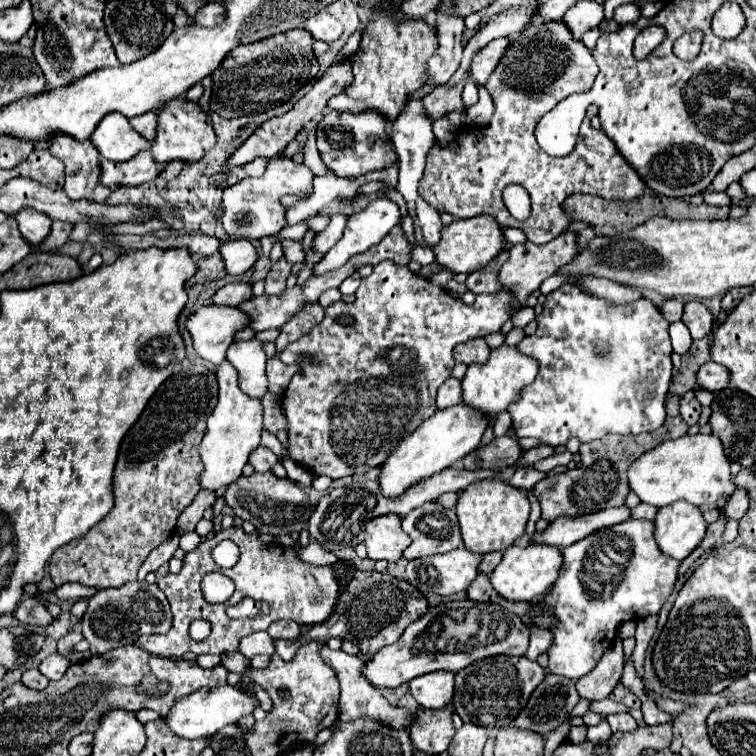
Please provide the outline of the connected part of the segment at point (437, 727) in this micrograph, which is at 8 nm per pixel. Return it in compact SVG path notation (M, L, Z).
M444 707L440 711L438 709L428 711L428 721L424 721L424 725L418 725L416 729L410 729L410 739L416 751L440 755L448 749L452 733L454 733L452 711L450 707Z

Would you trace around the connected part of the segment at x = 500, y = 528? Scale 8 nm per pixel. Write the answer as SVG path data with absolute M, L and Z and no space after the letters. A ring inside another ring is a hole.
M484 479L468 485L460 493L456 503L456 515L460 521L464 547L484 555L490 551L504 551L506 547L514 545L518 537L524 535L530 515L530 501L522 489L516 489L510 483L498 479Z

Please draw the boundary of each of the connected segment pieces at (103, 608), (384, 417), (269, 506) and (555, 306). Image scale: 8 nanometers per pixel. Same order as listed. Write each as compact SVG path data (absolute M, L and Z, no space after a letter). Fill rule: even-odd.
M130 581L116 589L104 589L90 597L88 611L82 617L82 635L90 641L92 655L104 655L112 649L136 643L142 635L168 633L172 627L172 613L166 595L158 585L146 581Z
M382 261L380 265L376 265L374 271L372 271L372 275L362 279L362 283L360 283L360 287L358 287L358 291L356 291L356 301L354 301L354 303L338 301L338 303L330 305L330 307L326 309L326 315L324 315L324 319L322 319L320 325L316 325L310 333L306 333L304 337L300 337L298 341L290 343L284 351L278 353L278 359L280 359L282 363L294 363L294 359L296 359L298 353L310 353L310 355L316 357L316 363L314 363L314 365L304 365L302 371L296 373L296 375L290 379L288 387L286 387L284 395L282 395L282 405L280 405L280 409L282 409L282 413L284 413L286 419L288 419L288 425L286 425L286 429L288 429L288 457L290 457L292 461L296 461L298 465L310 469L314 475L328 475L328 477L332 477L332 479L340 479L340 477L346 477L346 475L358 475L358 473L366 473L366 471L370 471L370 469L374 469L374 467L380 467L380 465L388 459L388 453L392 453L392 449L396 449L396 445L398 445L408 433L412 433L422 421L426 421L428 417L432 417L432 415L436 413L436 403L434 403L436 391L438 391L438 387L440 387L440 385L450 377L450 373L452 373L452 369L450 369L450 357L452 357L454 345L464 343L464 341L470 341L470 339L476 339L476 337L486 337L488 333L500 331L502 323L506 323L506 321L510 319L510 317L508 317L508 305L510 305L510 303L512 303L512 297L508 297L508 291L502 289L500 297L484 297L484 295L478 295L476 301L474 301L472 307L470 307L470 305L466 305L462 299L454 299L444 287L438 287L438 285L434 285L430 279L424 279L424 277L412 273L412 271L408 269L408 265L396 265L394 261ZM342 313L352 315L354 321L352 321L350 325L342 325L342 323L338 321Z
M252 473L250 477L238 477L232 485L228 485L224 501L232 507L234 515L250 521L260 533L270 535L298 533L308 525L308 519L312 515L308 495L290 479L280 479L274 473Z
M564 283L560 289L552 291L548 297L546 297L546 303L544 303L544 309L540 313L540 317L536 319L538 323L538 329L534 335L528 335L524 337L516 349L524 355L530 355L532 359L538 361L538 377L532 385L528 385L528 389L524 389L520 401L516 405L512 405L512 409L508 409L508 413L512 415L512 421L514 421L514 431L518 437L534 437L540 441L540 445L550 445L550 447L558 447L562 443L566 443L570 437L576 437L580 439L580 443L588 443L588 441L594 441L594 439L600 439L604 435L610 435L610 433L618 433L618 435L638 435L638 433L644 433L644 431L654 431L658 429L662 423L664 423L664 417L666 417L666 411L664 411L664 401L666 401L666 395L668 395L668 387L670 387L670 379L672 379L672 345L670 345L670 335L668 335L668 321L664 319L660 307L656 307L648 297L640 297L638 301L632 301L632 303L626 303L626 305L612 305L608 303L606 299L602 297L596 297L596 295L590 295L586 291L582 291L580 287L576 285L568 285Z

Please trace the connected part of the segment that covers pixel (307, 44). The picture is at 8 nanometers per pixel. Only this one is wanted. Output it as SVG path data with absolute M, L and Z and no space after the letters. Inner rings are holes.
M292 29L288 33L280 33L276 37L268 37L264 41L256 41L252 45L240 45L224 57L220 67L212 73L212 97L210 97L210 111L218 113L220 117L242 117L242 115L254 115L268 111L276 105L286 103L298 89L302 89L306 83L310 83L318 73L318 61L312 53L312 37L304 29Z

